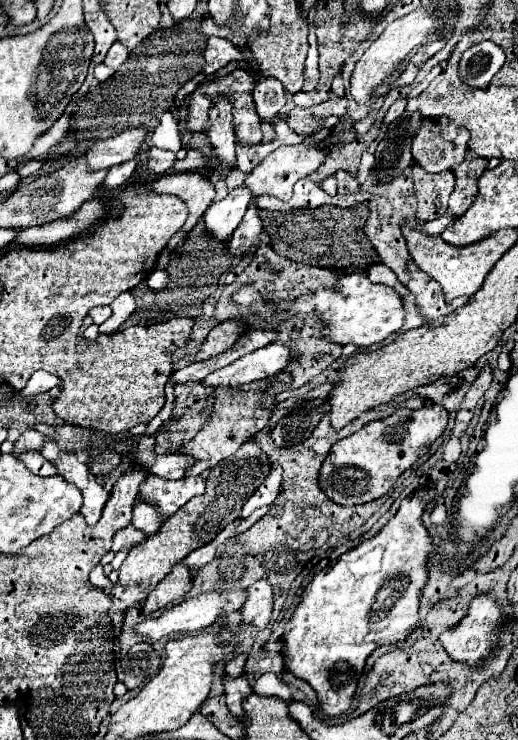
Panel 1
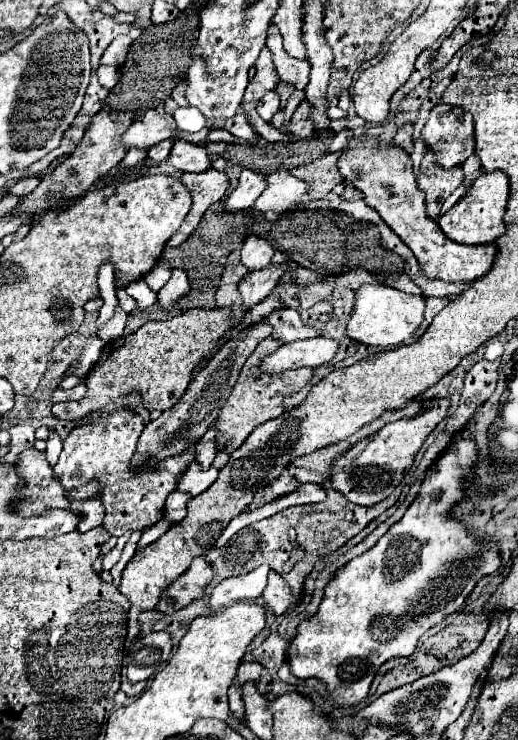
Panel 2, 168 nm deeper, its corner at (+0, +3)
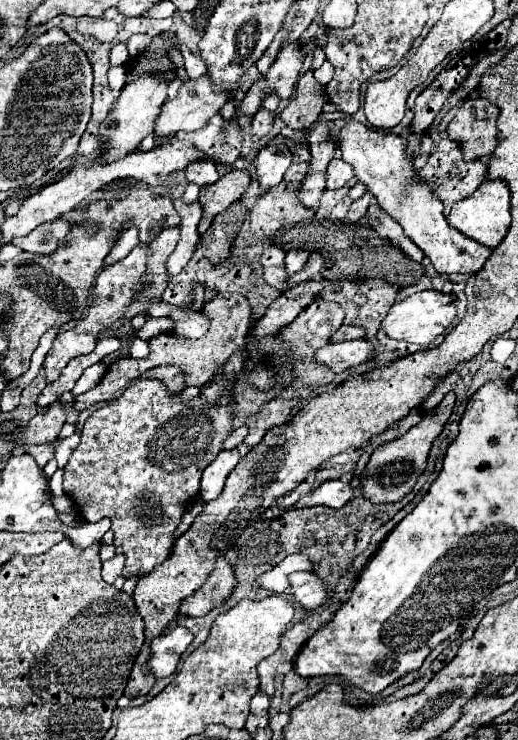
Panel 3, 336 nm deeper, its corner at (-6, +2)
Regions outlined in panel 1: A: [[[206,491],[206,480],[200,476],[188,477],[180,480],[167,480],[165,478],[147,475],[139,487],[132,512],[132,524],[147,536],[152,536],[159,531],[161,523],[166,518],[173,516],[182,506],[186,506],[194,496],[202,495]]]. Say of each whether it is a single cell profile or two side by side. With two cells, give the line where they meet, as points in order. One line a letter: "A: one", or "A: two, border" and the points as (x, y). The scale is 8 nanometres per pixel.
A: two, border (138, 499), (150, 503), (154, 510), (165, 518)

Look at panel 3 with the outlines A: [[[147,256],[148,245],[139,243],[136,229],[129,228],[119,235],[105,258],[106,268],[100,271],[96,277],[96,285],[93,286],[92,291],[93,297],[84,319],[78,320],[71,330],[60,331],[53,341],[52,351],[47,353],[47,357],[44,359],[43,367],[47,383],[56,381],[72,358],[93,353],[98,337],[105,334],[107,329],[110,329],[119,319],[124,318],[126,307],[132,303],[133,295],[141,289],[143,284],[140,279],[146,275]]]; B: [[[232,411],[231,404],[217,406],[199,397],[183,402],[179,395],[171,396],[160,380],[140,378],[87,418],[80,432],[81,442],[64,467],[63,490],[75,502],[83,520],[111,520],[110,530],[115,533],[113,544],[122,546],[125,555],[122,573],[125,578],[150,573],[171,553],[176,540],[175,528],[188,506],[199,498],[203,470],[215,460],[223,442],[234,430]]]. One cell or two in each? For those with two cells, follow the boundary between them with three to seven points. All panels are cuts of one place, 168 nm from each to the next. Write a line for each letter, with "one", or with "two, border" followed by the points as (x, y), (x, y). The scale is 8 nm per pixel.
A: two, border (139, 243), (119, 261), (106, 267)
B: one

